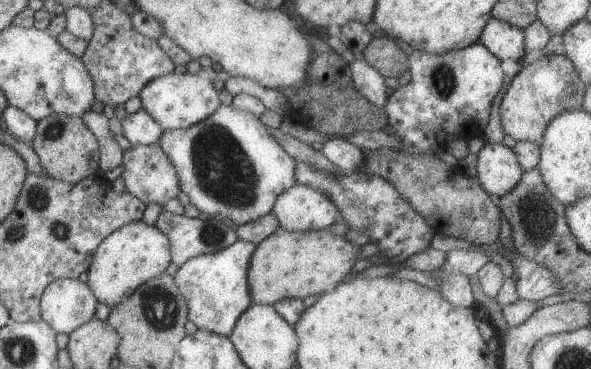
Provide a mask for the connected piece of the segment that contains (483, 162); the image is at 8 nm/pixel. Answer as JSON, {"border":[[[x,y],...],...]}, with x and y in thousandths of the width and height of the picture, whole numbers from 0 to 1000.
{"border":[[[821,388],[807,425],[807,488],[829,528],[849,537],[863,523],[885,474],[868,404],[846,388]]]}

